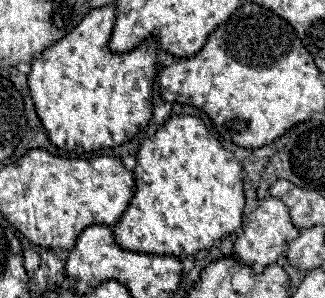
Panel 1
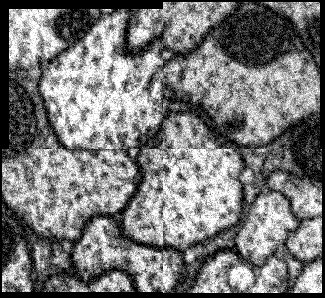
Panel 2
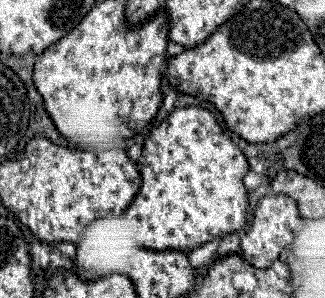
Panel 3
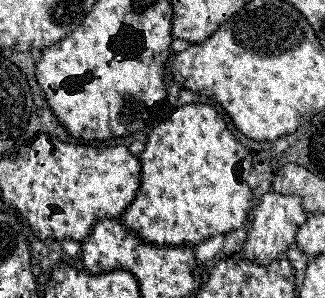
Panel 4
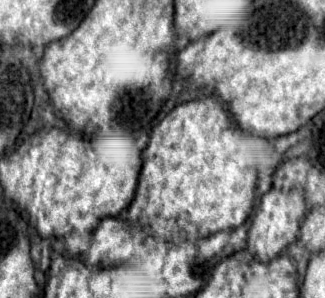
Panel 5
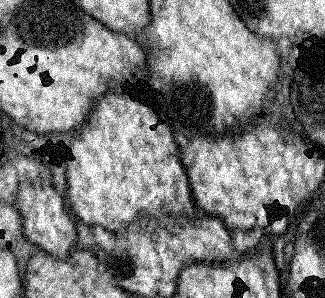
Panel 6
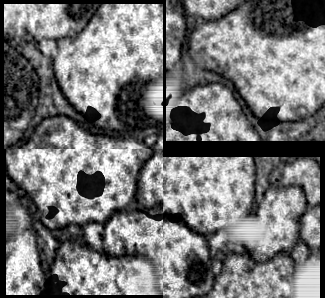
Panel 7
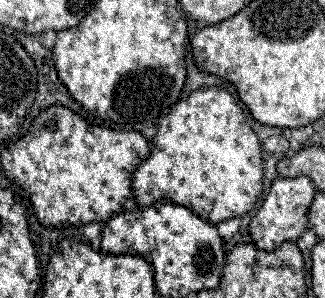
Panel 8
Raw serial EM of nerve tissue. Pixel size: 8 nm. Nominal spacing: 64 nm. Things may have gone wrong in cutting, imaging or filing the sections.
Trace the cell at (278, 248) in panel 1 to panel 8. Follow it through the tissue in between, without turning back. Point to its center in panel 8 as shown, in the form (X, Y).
(281, 219)

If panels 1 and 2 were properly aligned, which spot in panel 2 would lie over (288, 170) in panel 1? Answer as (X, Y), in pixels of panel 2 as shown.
(285, 165)

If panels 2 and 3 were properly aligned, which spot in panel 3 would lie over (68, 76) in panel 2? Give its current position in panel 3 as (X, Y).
(60, 67)

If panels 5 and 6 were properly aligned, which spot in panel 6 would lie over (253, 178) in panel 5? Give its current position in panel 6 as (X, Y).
(71, 178)

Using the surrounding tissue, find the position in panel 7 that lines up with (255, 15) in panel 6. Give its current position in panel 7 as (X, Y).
(73, 19)

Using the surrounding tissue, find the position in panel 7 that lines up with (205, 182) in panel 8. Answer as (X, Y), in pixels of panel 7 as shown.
(199, 189)

